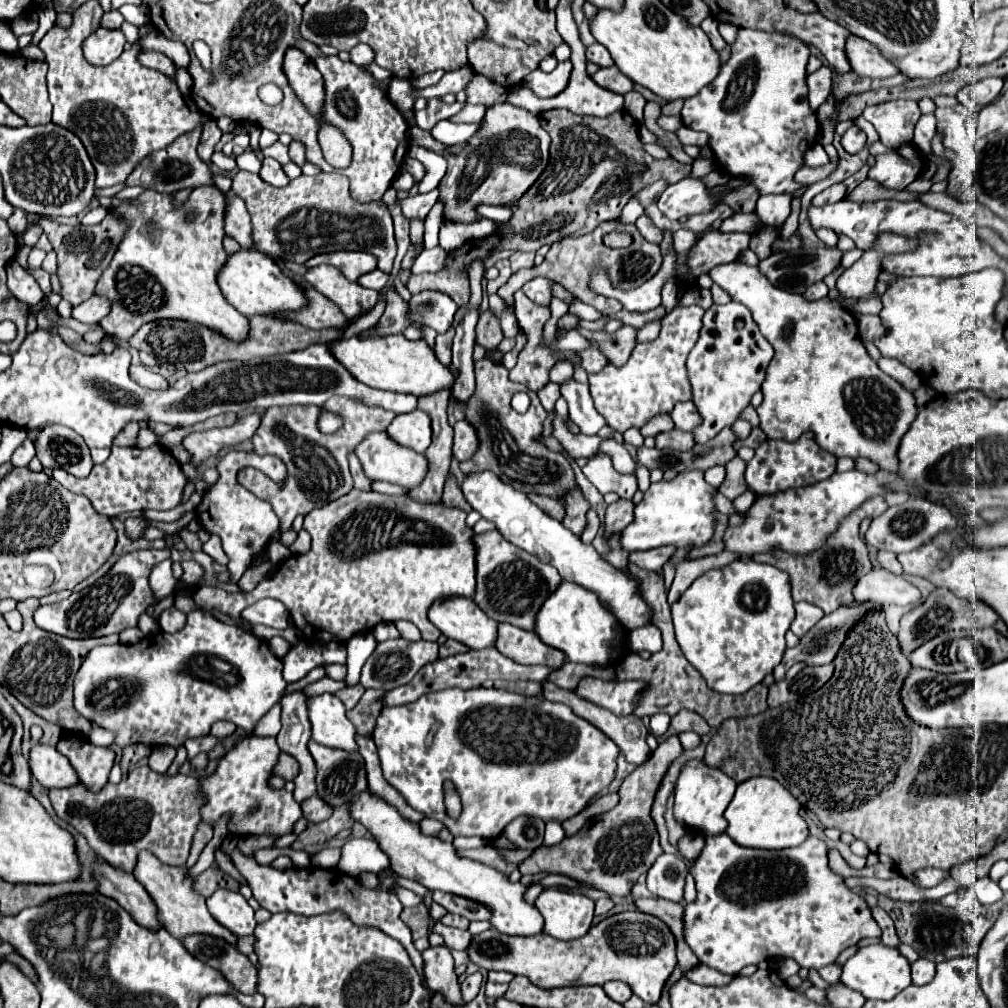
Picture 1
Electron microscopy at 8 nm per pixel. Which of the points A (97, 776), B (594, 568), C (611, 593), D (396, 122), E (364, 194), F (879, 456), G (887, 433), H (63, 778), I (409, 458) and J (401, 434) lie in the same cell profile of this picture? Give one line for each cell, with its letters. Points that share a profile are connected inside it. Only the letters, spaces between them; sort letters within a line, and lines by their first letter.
A
B C
D E
F G
H
I
J

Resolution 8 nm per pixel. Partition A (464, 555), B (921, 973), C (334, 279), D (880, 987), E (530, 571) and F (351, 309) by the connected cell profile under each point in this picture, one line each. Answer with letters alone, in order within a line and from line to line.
A
B
C F
D
E

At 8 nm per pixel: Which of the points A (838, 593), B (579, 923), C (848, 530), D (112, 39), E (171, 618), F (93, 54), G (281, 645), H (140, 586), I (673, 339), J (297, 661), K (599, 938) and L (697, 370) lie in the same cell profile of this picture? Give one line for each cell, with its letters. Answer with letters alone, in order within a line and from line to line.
A C
B
D F
E
G
H
I
J
K
L

